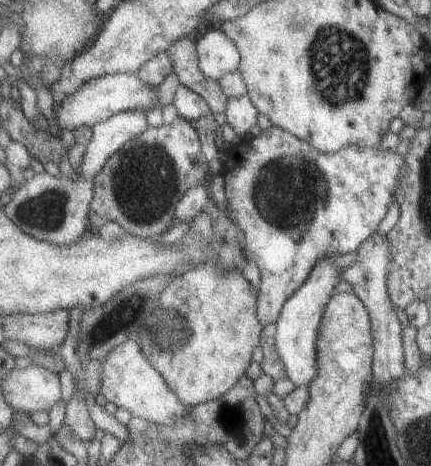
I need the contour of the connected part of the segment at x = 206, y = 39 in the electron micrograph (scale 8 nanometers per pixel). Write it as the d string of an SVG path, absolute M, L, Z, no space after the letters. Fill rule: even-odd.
M211 27L196 35L201 71L211 79L237 71L242 55L238 45L219 27Z

